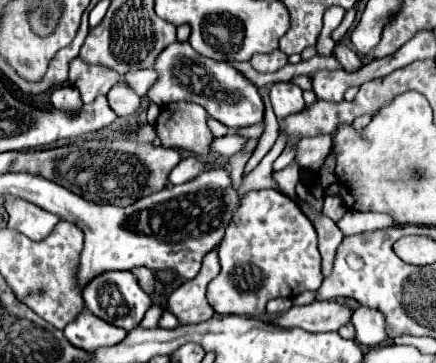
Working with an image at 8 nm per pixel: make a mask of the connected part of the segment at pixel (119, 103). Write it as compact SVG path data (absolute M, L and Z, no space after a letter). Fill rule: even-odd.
M117 83L109 93L107 93L109 105L111 109L117 113L117 117L129 117L133 113L137 113L139 105L141 105L141 97L131 91L131 87L127 87L125 83Z

